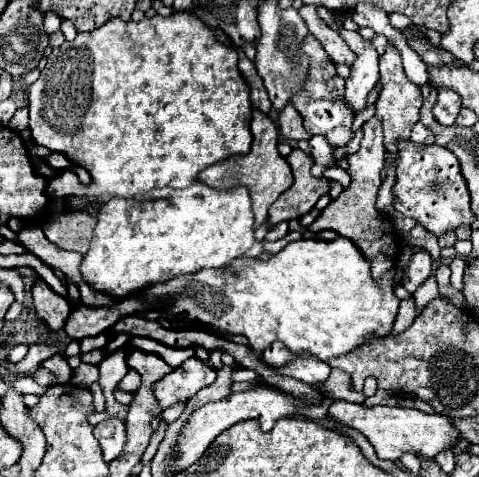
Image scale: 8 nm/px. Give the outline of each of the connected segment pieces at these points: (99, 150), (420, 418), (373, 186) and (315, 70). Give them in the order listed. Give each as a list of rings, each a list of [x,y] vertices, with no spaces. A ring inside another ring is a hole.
[[[172,13],[170,17],[154,15],[152,19],[144,17],[142,21],[122,21],[122,19],[110,19],[102,27],[90,33],[78,33],[74,41],[64,41],[60,47],[52,49],[48,55],[48,63],[42,69],[36,83],[30,85],[30,131],[32,139],[38,145],[48,147],[50,151],[64,153],[72,163],[84,167],[92,175],[92,183],[84,186],[71,186],[63,184],[63,179],[52,178],[47,181],[46,193],[53,197],[65,195],[100,196],[100,197],[136,197],[142,193],[148,193],[156,187],[172,187],[172,189],[184,189],[192,185],[196,175],[204,171],[210,165],[216,165],[232,155],[246,155],[252,145],[250,135],[250,119],[252,119],[252,105],[250,101],[250,87],[242,73],[238,71],[238,53],[236,49],[222,45],[216,35],[210,31],[208,25],[204,25],[198,17],[192,13]]]
[[[332,401],[330,405],[330,417],[334,421],[346,423],[354,429],[358,429],[376,449],[376,455],[380,459],[388,461],[398,461],[404,453],[414,453],[418,457],[434,459],[440,451],[456,447],[456,443],[462,439],[460,431],[452,425],[448,417],[442,417],[438,413],[422,413],[418,409],[408,409],[408,407],[364,407],[348,401]]]
[[[370,119],[370,123],[364,123],[364,137],[362,137],[362,145],[360,151],[348,157],[348,175],[350,175],[350,185],[340,193],[340,197],[336,201],[332,201],[322,213],[320,217],[308,227],[308,231],[312,233],[320,233],[320,231],[336,231],[342,237],[348,237],[350,241],[354,241],[354,245],[364,253],[364,257],[372,263],[372,275],[374,277],[382,277],[384,271],[394,267],[394,261],[400,253],[400,237],[396,231],[392,221],[388,219],[380,219],[380,211],[374,207],[376,203],[376,195],[378,189],[382,185],[380,179],[380,169],[384,165],[384,155],[386,149],[382,145],[382,127],[378,123],[378,119]]]
[[[306,35],[302,43],[302,51],[310,57],[310,79],[306,81],[306,87],[292,99],[292,105],[296,111],[302,115],[304,127],[310,135],[322,135],[332,147],[346,147],[354,133],[352,133],[352,121],[354,121],[354,111],[348,107],[344,99],[344,89],[340,89],[340,79],[336,73],[336,67],[332,59],[326,55],[324,47],[312,37]]]

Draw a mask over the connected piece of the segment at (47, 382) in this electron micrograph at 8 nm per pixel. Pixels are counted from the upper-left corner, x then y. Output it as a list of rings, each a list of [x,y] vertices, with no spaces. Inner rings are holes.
[[[38,367],[38,369],[32,373],[32,377],[34,377],[34,381],[36,381],[38,385],[42,385],[42,387],[50,387],[50,385],[56,383],[56,377],[54,377],[48,369],[44,369],[44,367]]]

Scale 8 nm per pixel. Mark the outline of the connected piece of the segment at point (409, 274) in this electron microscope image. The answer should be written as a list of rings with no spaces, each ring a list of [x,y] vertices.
[[[418,251],[418,253],[414,253],[412,261],[406,267],[402,285],[406,287],[406,291],[414,293],[430,275],[432,275],[432,259],[426,251]]]

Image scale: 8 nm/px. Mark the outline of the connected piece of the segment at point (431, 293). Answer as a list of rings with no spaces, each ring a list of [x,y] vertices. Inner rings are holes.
[[[432,275],[432,277],[426,281],[426,285],[422,285],[422,287],[414,293],[414,299],[416,299],[416,305],[418,305],[418,307],[424,307],[426,303],[430,303],[430,301],[436,299],[436,297],[440,297],[440,293],[438,293],[438,281],[436,281],[436,277]]]

